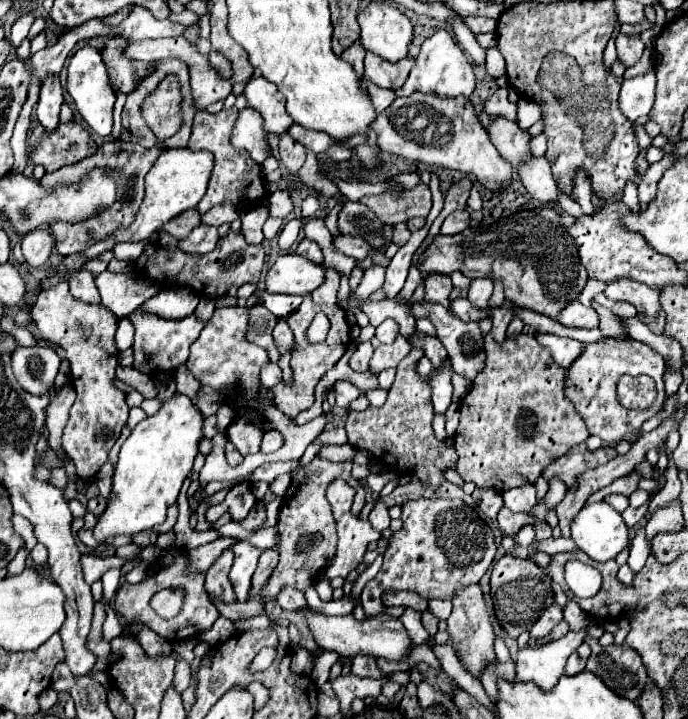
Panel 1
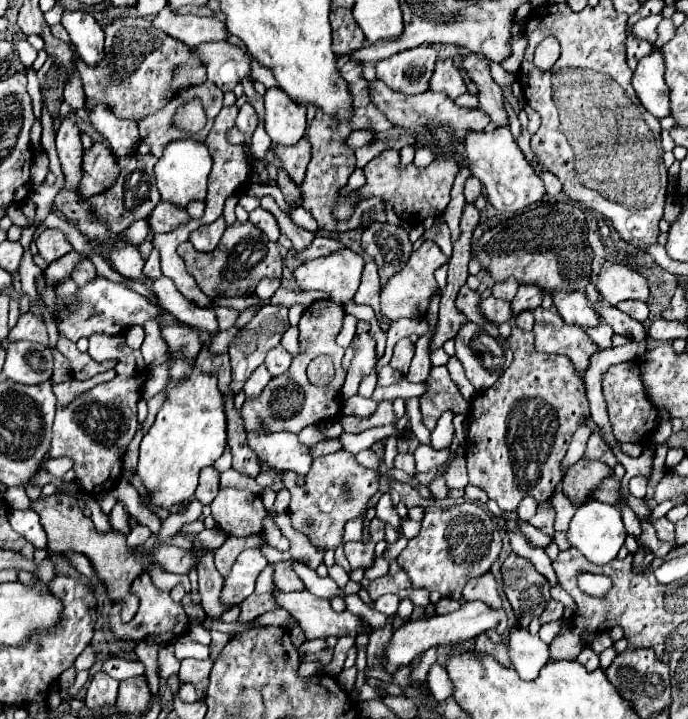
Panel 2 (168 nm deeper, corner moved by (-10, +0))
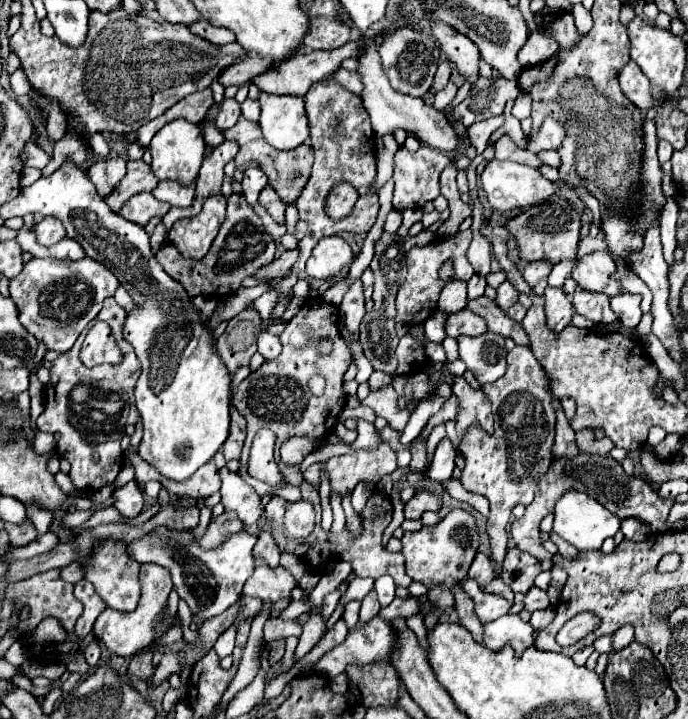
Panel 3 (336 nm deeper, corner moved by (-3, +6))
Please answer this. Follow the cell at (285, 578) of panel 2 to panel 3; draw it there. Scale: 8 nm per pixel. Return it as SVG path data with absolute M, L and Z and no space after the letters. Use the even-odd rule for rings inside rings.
M261 531L259 533L259 539L257 539L255 547L253 547L253 555L263 557L271 567L279 565L279 549L277 549L277 545L275 545L275 541L273 541L269 531Z

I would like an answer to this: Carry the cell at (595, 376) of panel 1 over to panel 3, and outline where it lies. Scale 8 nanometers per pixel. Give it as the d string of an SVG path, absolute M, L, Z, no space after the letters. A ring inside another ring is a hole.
M575 289L573 309L575 309L575 313L591 319L593 323L611 323L611 321L617 321L615 313L611 313L609 297L605 297L603 293L591 293L591 291Z

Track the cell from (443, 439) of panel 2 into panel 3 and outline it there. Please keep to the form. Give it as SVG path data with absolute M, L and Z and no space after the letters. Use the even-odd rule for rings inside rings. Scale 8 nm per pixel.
M445 437L437 449L435 449L435 455L433 455L433 463L429 467L429 479L433 481L439 481L439 483L445 483L449 479L453 479L453 469L455 469L455 449L451 447L449 439Z

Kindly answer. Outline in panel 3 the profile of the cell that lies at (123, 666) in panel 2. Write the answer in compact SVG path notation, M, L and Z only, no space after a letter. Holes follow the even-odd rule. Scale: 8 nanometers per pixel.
M97 641L87 643L87 647L83 649L83 657L85 657L85 661L87 661L91 667L97 667L97 663L99 663L99 655L101 655L101 647L99 647Z

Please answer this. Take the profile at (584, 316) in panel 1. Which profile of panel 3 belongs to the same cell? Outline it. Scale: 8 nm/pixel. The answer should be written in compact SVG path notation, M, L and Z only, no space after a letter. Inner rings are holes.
M547 287L543 293L543 299L545 299L547 327L555 333L563 331L573 317L571 299L563 293L563 289L555 289L555 287Z

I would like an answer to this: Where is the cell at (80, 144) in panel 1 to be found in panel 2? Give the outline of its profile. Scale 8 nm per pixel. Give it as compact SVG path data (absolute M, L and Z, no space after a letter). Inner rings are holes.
M92 143L90 149L84 149L80 169L80 191L84 197L102 193L106 187L112 187L114 179L118 177L114 153L104 143Z

